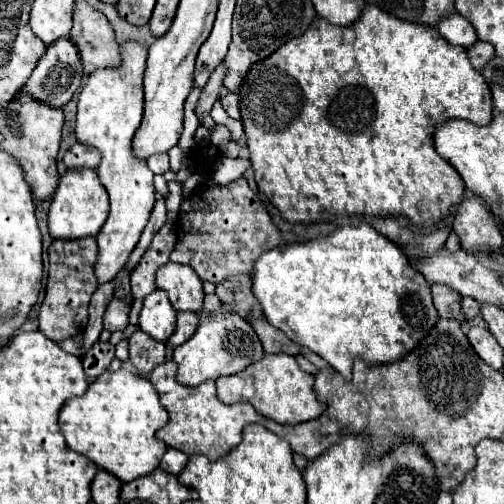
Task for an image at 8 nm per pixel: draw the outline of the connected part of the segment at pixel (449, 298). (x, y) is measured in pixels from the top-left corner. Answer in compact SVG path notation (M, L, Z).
M432 284L432 298L434 298L434 306L442 318L458 320L462 326L466 324L466 316L462 314L462 306L460 306L462 296L456 294L456 290L452 290L450 286L444 286L444 284Z

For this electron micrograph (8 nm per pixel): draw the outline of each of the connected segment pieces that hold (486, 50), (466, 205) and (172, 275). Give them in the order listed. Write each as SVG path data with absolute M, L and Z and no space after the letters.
M476 42L474 46L468 48L468 58L470 58L472 66L474 66L478 72L482 72L484 66L486 66L494 56L496 56L496 54L494 54L494 46L488 44L488 42Z
M478 196L462 200L452 230L458 234L460 246L464 250L492 252L502 248L502 234L498 230L498 224L484 200L480 200Z
M168 262L156 274L156 286L164 290L176 312L200 312L204 302L202 280L198 274L182 264Z

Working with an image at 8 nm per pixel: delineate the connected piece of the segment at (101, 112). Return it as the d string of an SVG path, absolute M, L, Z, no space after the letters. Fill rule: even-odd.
M126 40L120 44L122 64L118 68L96 70L88 76L78 100L78 118L76 118L76 138L82 144L96 146L102 154L102 162L98 166L98 176L110 196L110 216L102 230L98 232L98 258L94 266L94 274L98 284L106 284L116 278L116 274L126 266L130 252L140 240L144 226L148 224L154 198L154 174L148 170L146 162L138 160L132 152L132 138L140 126L142 110L144 110L144 90L142 78L146 70L148 50L138 46L134 40Z

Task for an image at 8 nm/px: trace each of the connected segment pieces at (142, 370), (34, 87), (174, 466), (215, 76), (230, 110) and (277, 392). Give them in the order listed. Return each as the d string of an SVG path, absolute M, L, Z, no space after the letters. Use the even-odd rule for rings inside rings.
M136 330L132 334L132 338L128 340L128 348L130 348L130 362L134 364L134 368L138 370L140 376L148 378L150 372L158 366L164 364L164 356L166 356L166 346L162 342L152 340L148 334L144 334L142 330Z
M62 38L60 42L54 42L52 46L48 46L44 58L40 58L36 70L32 72L32 76L24 84L22 92L28 94L30 98L36 98L38 102L44 102L46 106L50 104L50 106L62 108L62 106L66 106L72 100L74 92L80 86L82 86L82 64L80 64L76 46L72 44L72 40Z
M168 448L166 454L164 454L164 458L162 458L162 462L160 462L160 468L162 468L164 472L168 472L168 474L178 476L178 474L184 470L186 464L188 464L188 456L186 456L186 454L182 454L180 450Z
M220 64L220 66L212 72L208 84L202 88L202 94L200 94L200 100L198 100L198 108L196 108L196 114L198 114L198 116L208 114L210 108L212 108L212 104L218 100L220 88L222 88L222 80L224 80L224 74L226 74L226 66Z
M229 92L225 98L222 97L220 101L229 117L235 120L241 119L239 109L239 95Z
M266 354L260 362L244 368L234 376L224 376L216 380L218 398L224 404L250 402L262 416L272 418L280 424L300 424L318 418L326 406L318 402L314 392L314 376L304 372L294 356L288 354Z

